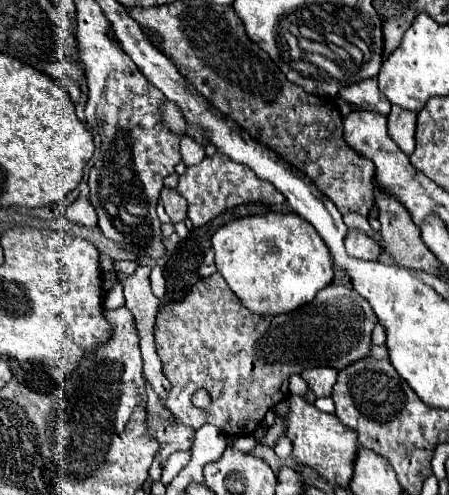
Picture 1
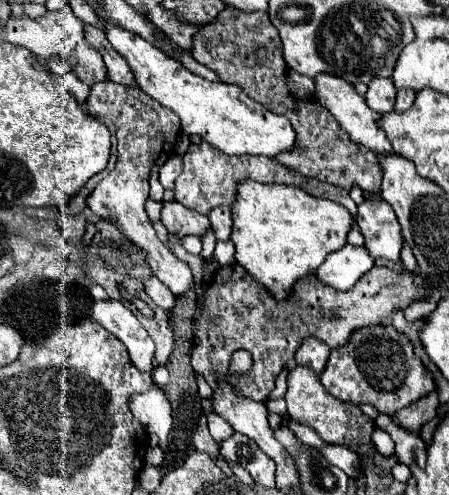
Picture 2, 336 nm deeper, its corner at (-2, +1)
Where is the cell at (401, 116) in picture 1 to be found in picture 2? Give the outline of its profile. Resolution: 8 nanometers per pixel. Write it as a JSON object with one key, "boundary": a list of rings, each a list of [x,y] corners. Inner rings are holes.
{"boundary":[[[402,88],[398,90],[396,94],[396,112],[404,112],[408,110],[416,100],[416,92],[414,90],[408,90],[408,88]]]}

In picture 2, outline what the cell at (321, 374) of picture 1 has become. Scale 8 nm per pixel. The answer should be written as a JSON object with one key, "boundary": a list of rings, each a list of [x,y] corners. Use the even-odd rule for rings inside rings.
{"boundary":[[[306,338],[296,352],[296,362],[320,374],[328,362],[328,356],[330,356],[330,348],[326,344],[322,344],[318,338]]]}

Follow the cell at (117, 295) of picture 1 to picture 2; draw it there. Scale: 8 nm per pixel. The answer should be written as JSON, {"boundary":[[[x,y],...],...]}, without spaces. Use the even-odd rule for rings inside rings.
{"boundary":[[[114,300],[96,302],[92,308],[92,318],[100,322],[104,328],[108,328],[118,340],[124,342],[138,370],[152,372],[154,342],[128,308],[124,308],[118,300],[116,302]]]}

